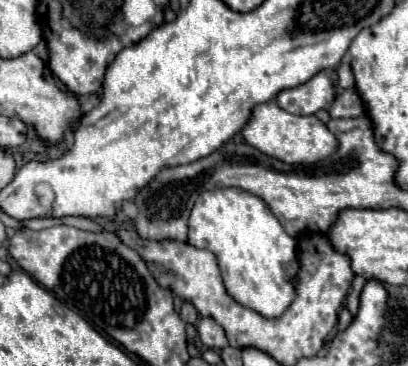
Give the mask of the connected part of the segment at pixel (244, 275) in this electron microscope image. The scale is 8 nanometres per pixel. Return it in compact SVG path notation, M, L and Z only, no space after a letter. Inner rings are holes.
M216 188L202 192L200 198L202 202L194 204L188 218L188 244L206 248L216 256L226 290L236 302L260 312L266 318L278 318L294 300L292 276L298 274L296 240L284 232L282 224L268 210L268 204L256 194L248 194L240 188Z

